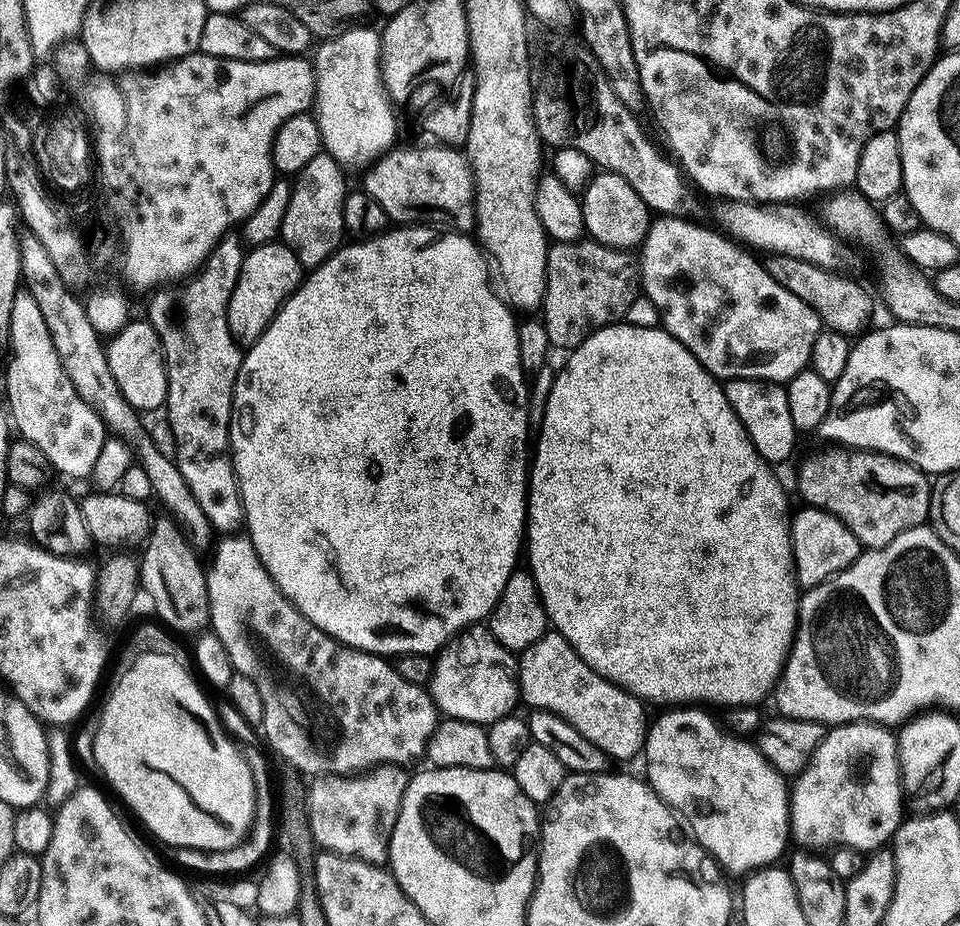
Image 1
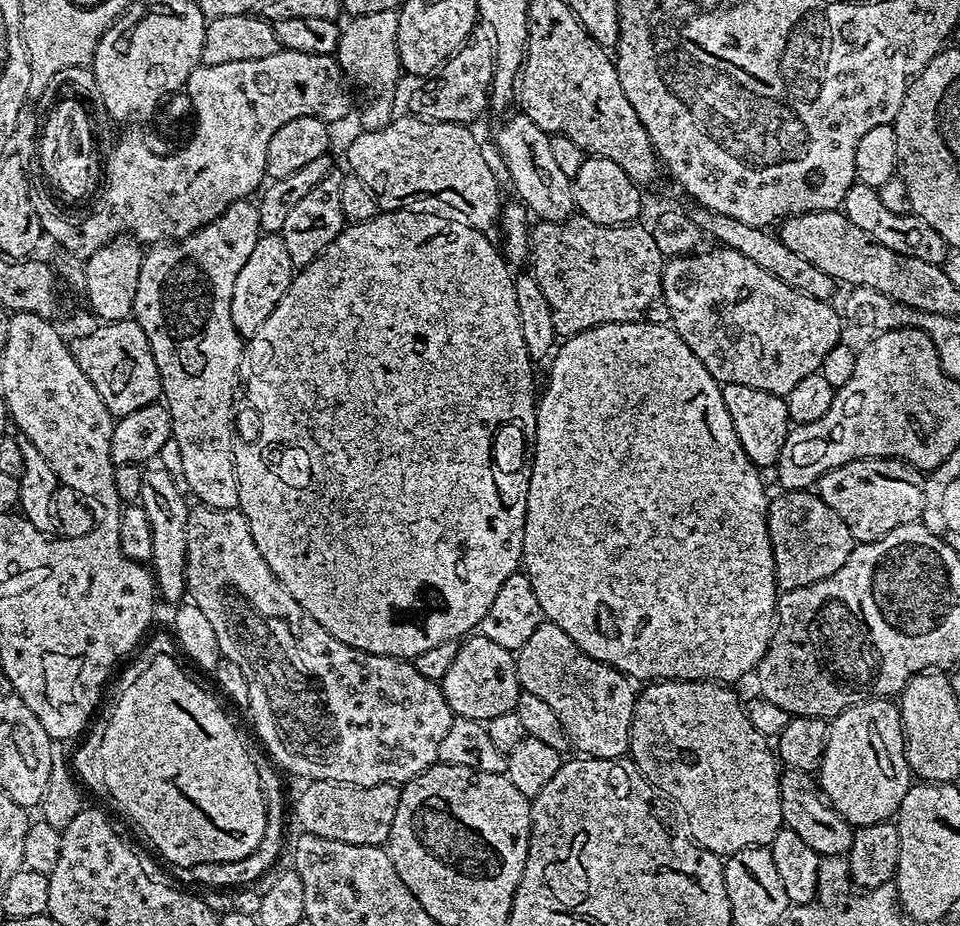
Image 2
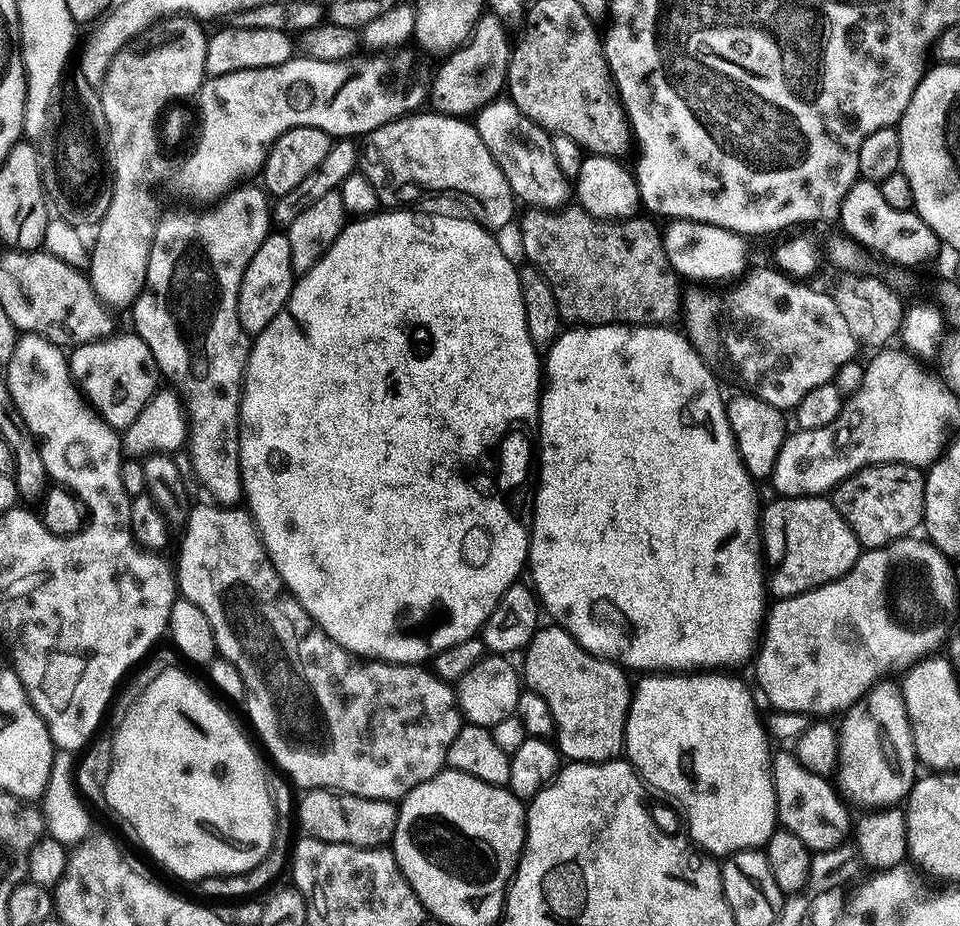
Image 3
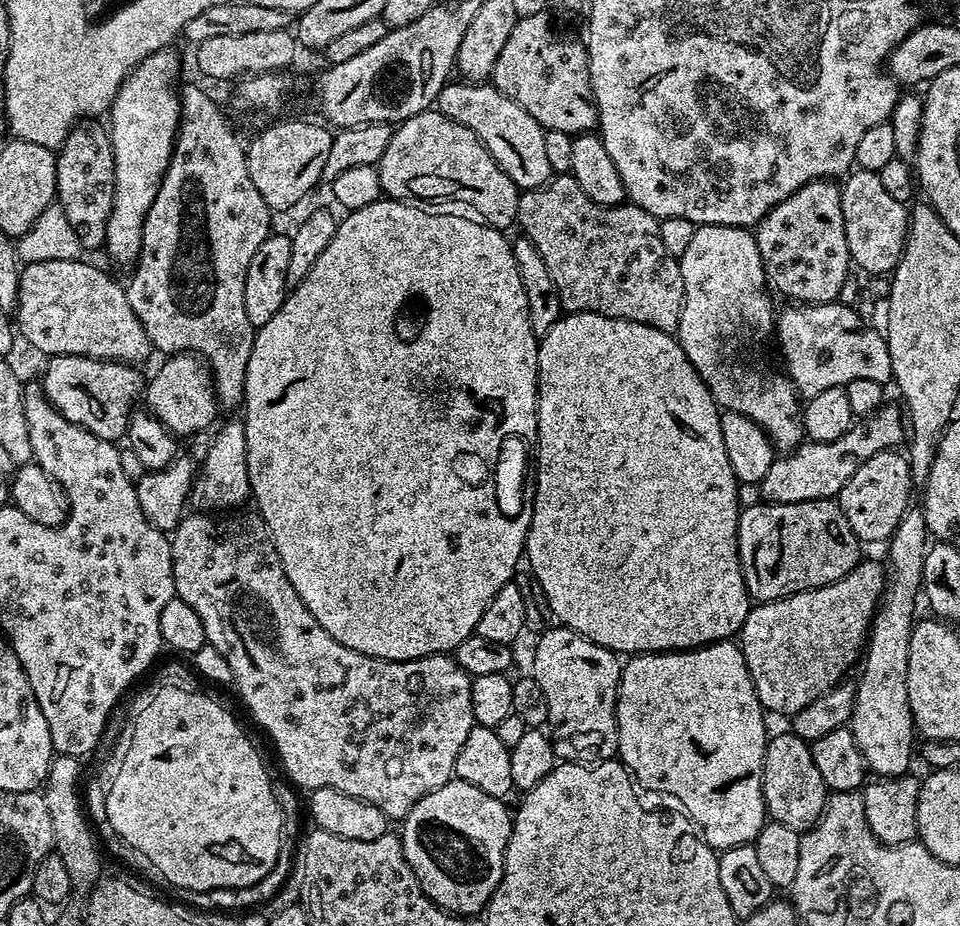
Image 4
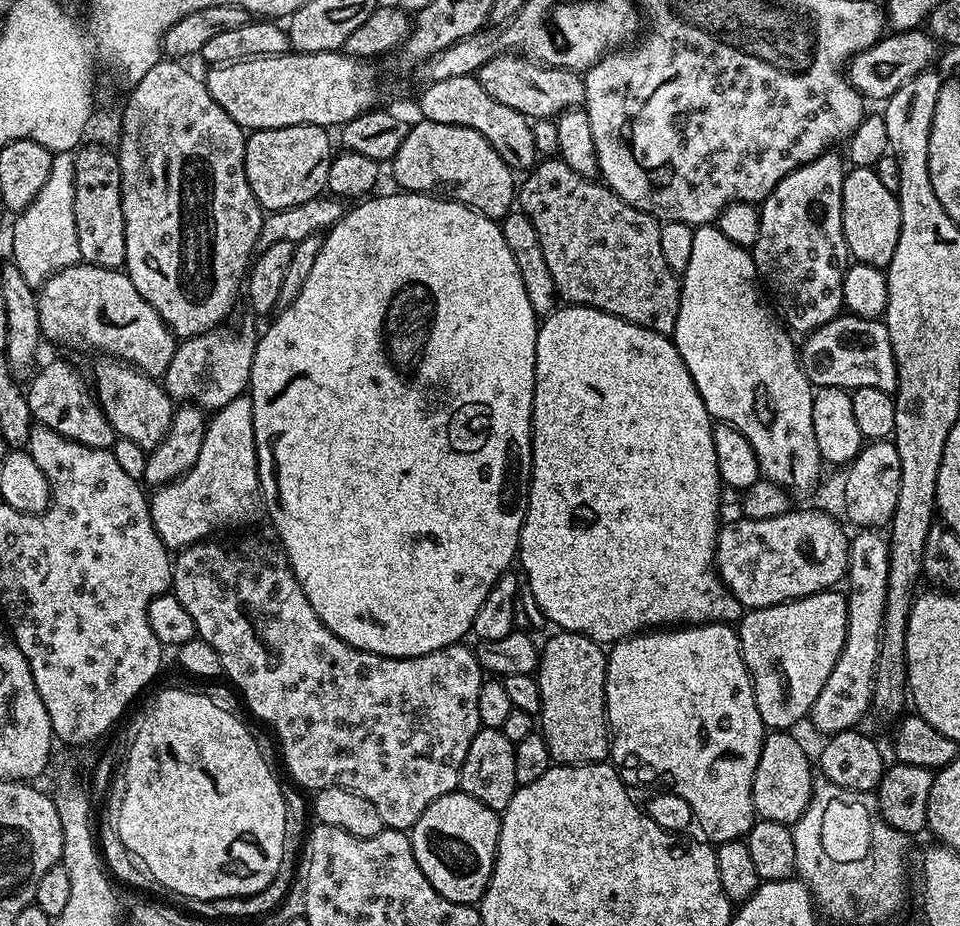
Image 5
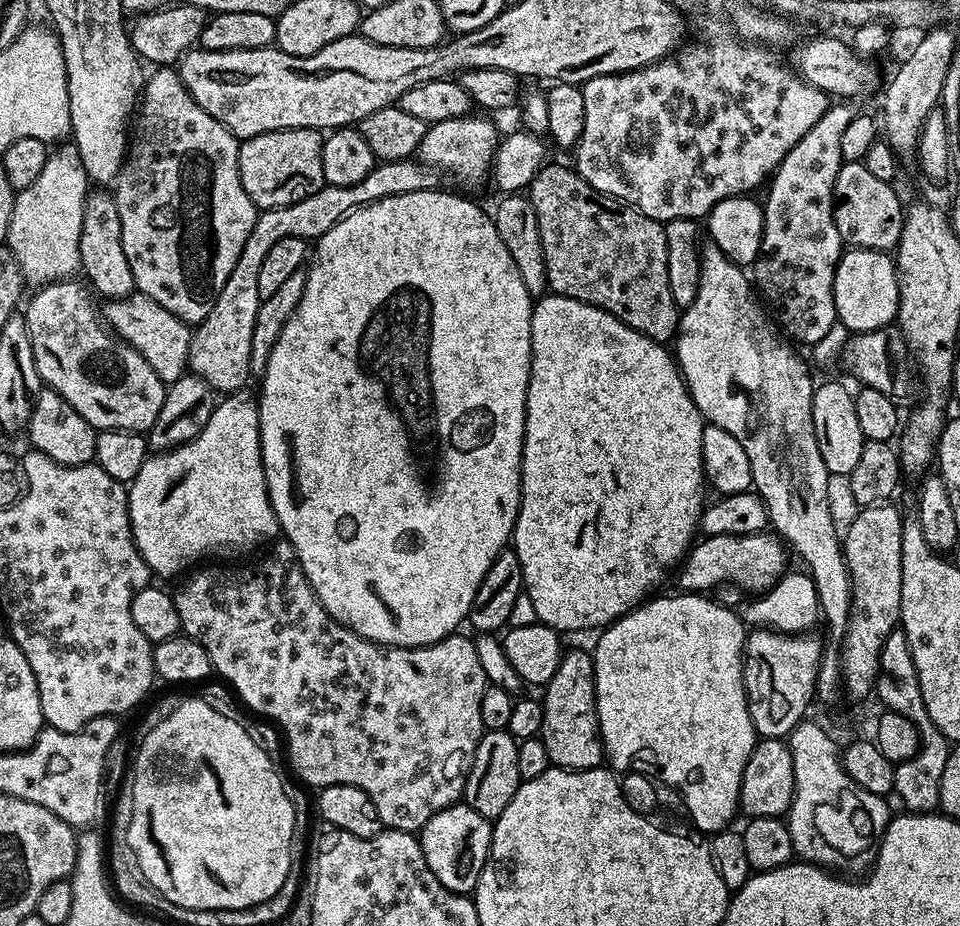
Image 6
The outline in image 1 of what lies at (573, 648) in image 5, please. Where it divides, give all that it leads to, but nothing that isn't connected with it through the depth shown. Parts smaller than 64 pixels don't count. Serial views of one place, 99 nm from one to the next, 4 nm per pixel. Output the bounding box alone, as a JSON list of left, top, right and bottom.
[518,630,649,761]

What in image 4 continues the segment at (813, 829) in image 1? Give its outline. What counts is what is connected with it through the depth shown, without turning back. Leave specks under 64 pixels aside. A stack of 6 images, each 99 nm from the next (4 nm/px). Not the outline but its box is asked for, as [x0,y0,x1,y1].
[850,507,930,777]

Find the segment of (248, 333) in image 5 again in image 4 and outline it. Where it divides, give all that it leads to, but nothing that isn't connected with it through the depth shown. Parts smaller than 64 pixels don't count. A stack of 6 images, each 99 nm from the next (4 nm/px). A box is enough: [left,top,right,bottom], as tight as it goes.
[147,354,218,438]

